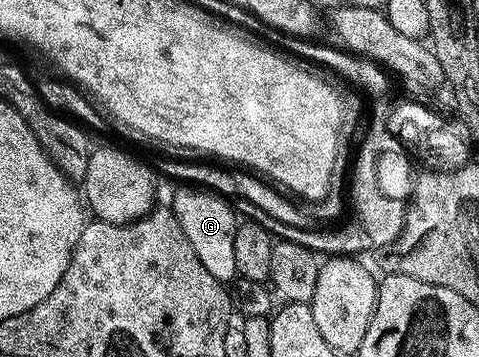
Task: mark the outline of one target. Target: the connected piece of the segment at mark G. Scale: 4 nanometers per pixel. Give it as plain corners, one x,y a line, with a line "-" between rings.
183,184
179,188
172,196
169,208
174,212
177,224
181,224
181,232
185,232
189,244
193,244
193,252
197,252
201,264
205,264
205,269
217,281
224,284
234,283
237,277
237,260
233,253
233,236
237,225
236,207
228,199
206,188
196,188
191,184

